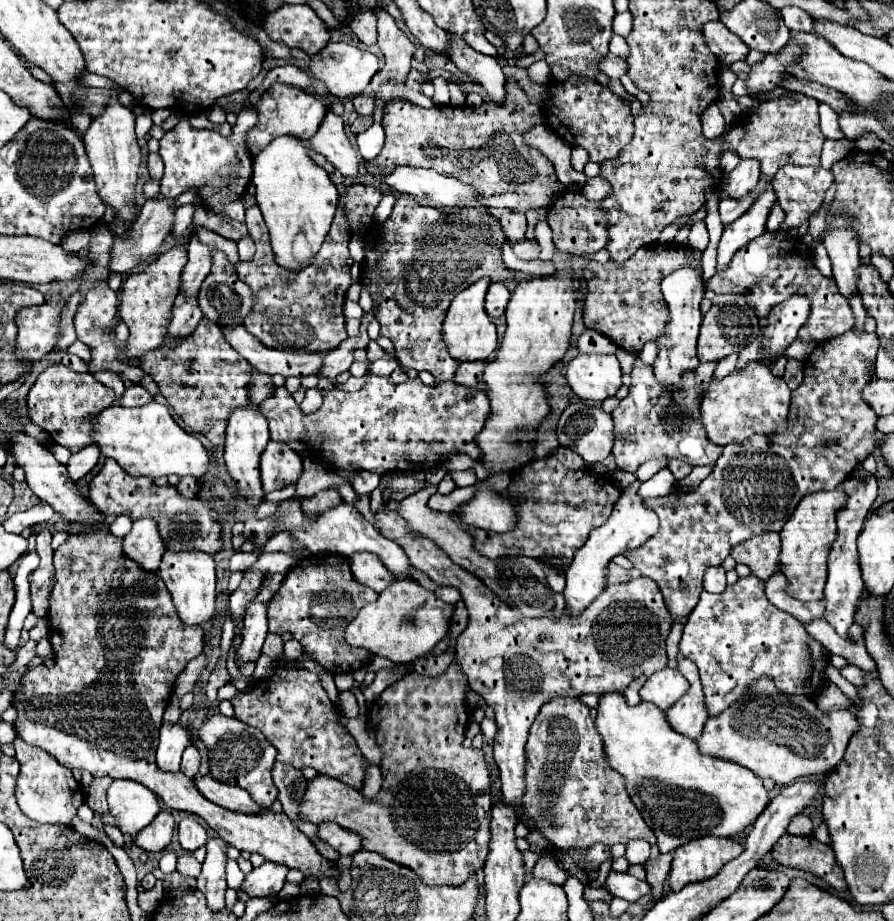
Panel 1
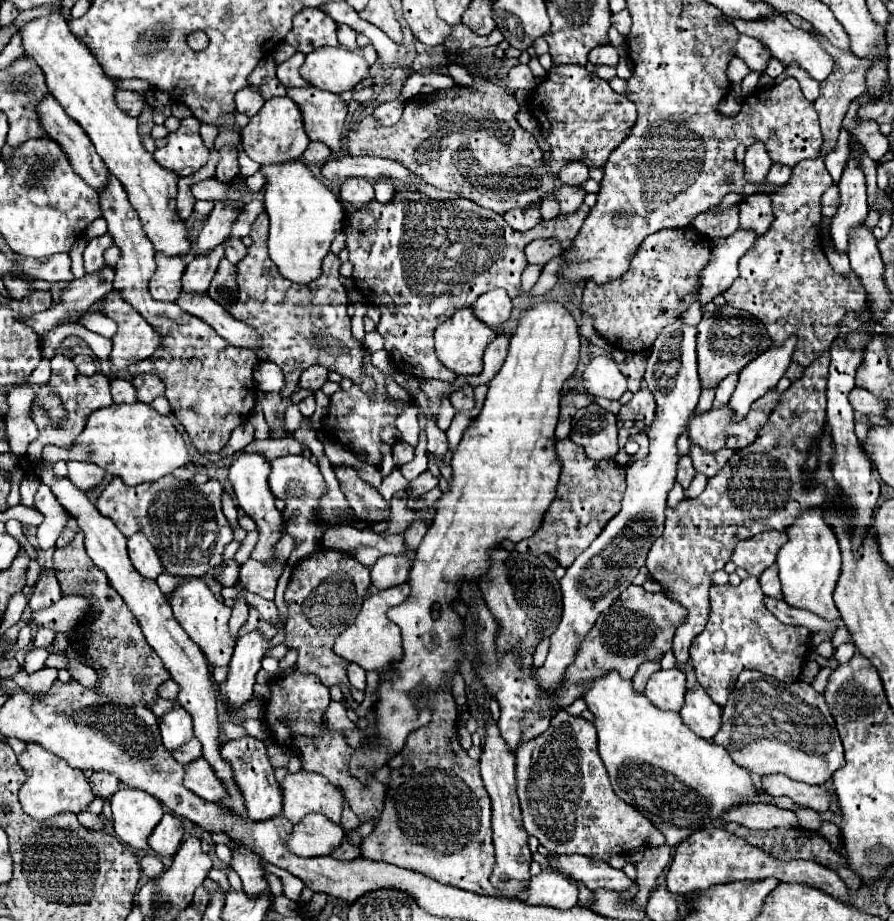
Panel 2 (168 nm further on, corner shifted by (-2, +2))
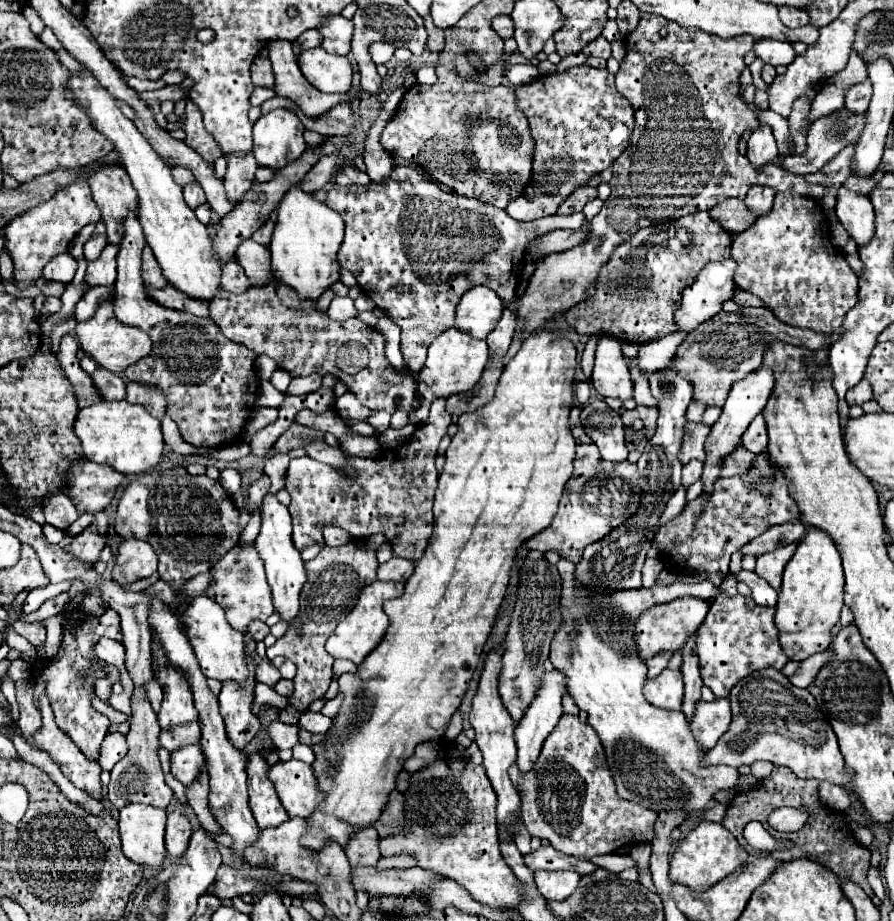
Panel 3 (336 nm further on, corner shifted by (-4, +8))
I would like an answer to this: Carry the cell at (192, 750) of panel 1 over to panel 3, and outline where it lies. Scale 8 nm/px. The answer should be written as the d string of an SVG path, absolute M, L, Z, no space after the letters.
M188 722L182 726L174 726L168 730L160 732L160 744L166 750L176 750L178 746L186 746L186 744L198 744L200 742L200 726L198 722Z

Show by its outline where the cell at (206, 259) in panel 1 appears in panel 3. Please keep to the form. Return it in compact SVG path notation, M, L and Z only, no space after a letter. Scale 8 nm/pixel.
M230 154L226 156L228 160L228 172L224 176L224 186L226 194L230 200L242 200L246 190L252 188L254 182L254 172L258 164L254 162L252 154Z

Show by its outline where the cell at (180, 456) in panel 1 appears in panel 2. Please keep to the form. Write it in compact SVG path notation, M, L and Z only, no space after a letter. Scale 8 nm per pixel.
M144 402L112 404L108 408L92 412L92 416L88 416L84 432L80 434L80 440L76 440L76 448L64 450L56 446L46 446L42 458L48 458L48 462L94 462L112 476L120 476L130 486L158 480L164 474L172 474L174 468L182 468L190 462L186 442L182 434L174 428L174 422L168 416L158 414L150 404Z

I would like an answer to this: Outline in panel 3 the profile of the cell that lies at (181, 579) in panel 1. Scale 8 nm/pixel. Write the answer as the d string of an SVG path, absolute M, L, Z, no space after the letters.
M196 596L192 598L188 610L184 612L184 624L186 624L186 636L190 638L190 644L194 648L194 654L200 662L202 674L206 678L214 678L220 682L246 682L248 680L248 664L246 664L246 654L244 654L244 634L234 630L226 618L224 610L212 602L208 596Z

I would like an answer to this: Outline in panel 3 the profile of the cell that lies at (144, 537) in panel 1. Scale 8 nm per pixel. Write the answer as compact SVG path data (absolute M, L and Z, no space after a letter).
M124 540L116 554L116 566L112 578L120 584L132 584L142 578L150 578L158 568L158 556L148 542Z

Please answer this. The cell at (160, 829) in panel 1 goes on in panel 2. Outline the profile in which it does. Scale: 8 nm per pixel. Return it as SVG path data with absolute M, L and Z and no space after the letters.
M166 812L158 826L152 830L152 834L148 836L148 844L160 856L174 856L180 848L182 836L184 836L182 820L176 814Z

